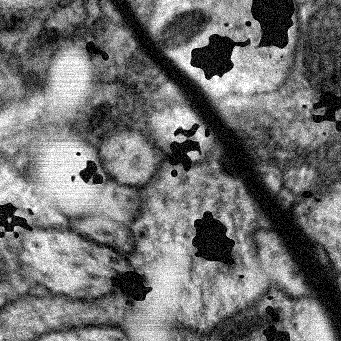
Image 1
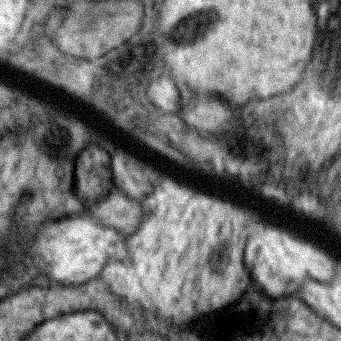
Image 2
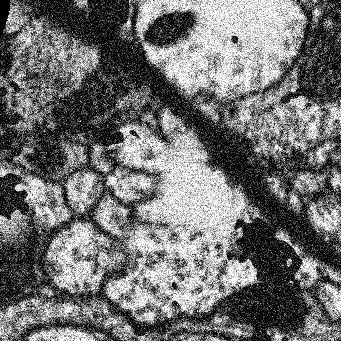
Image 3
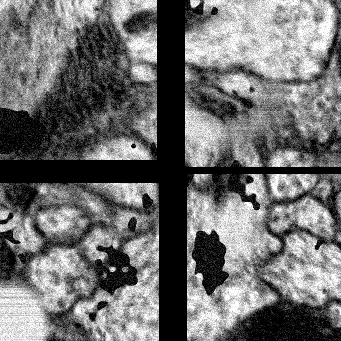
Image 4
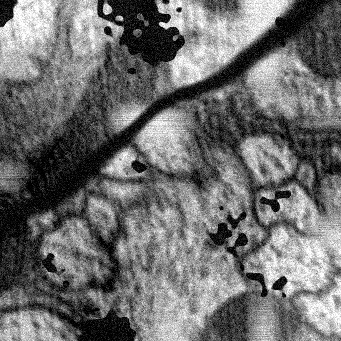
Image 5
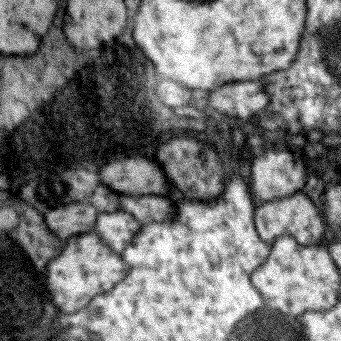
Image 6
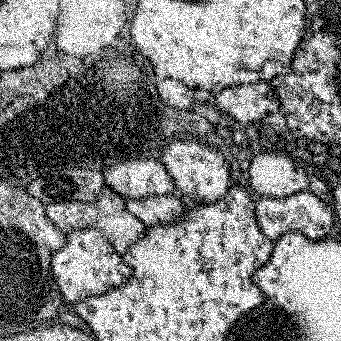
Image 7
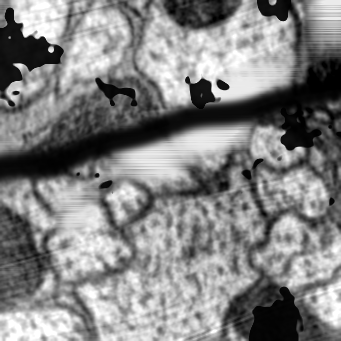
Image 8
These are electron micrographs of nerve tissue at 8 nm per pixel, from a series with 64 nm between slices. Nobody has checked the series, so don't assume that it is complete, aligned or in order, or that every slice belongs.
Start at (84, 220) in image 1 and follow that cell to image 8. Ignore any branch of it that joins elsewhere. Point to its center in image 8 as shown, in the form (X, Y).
(128, 200)

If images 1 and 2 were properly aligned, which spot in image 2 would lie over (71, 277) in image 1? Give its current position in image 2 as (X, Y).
(68, 264)

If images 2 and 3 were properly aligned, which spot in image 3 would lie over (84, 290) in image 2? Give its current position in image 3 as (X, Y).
(87, 305)

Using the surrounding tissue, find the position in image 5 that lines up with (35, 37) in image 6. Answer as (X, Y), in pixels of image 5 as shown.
(41, 66)

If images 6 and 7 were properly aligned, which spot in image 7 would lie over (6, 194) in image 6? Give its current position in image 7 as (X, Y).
(9, 187)

